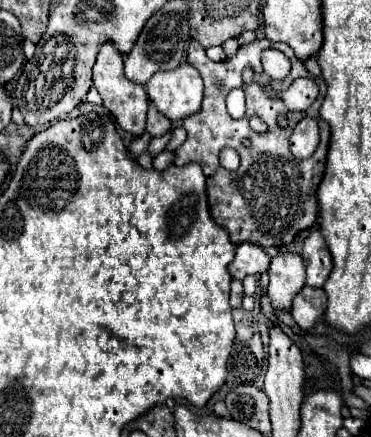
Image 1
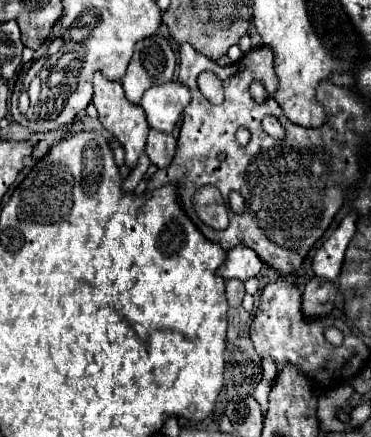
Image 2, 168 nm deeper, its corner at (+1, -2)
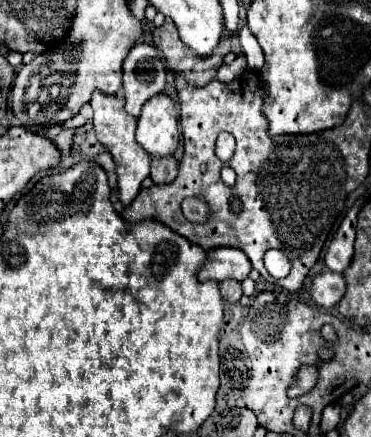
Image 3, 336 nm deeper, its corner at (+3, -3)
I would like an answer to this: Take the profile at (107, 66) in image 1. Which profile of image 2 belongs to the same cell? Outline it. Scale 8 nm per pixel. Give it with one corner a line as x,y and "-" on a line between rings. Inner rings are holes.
95,73
93,77
93,87
95,87
95,93
93,93
93,105
95,109
99,111
99,121
101,125
113,135
117,137
117,141
123,145
125,149
125,165
129,169
133,169
137,165
137,159
139,155
145,151
145,143
147,143
147,133
149,133
149,127
147,127
147,119
143,115
143,109
139,105
133,105
125,99
125,93
123,93
123,87
121,83
115,83
115,81
109,81
105,79
101,73

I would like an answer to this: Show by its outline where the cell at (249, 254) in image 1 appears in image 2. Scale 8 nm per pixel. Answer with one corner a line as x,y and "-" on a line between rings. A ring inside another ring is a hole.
233,247
231,251
227,251
225,255
225,263
217,269
217,273
223,279
239,279
245,281
249,277
255,277
261,271
263,263
261,259
255,255
255,251
251,251
249,247

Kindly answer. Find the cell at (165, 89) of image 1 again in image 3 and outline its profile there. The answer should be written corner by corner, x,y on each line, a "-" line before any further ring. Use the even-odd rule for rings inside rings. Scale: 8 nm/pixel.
157,94
143,104
137,120
137,142
151,156
173,154
179,144
179,112
167,94

